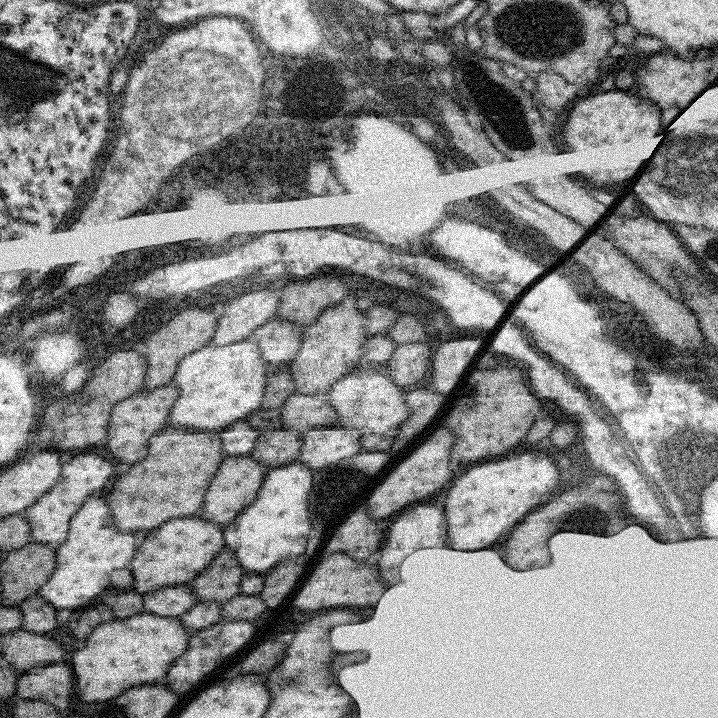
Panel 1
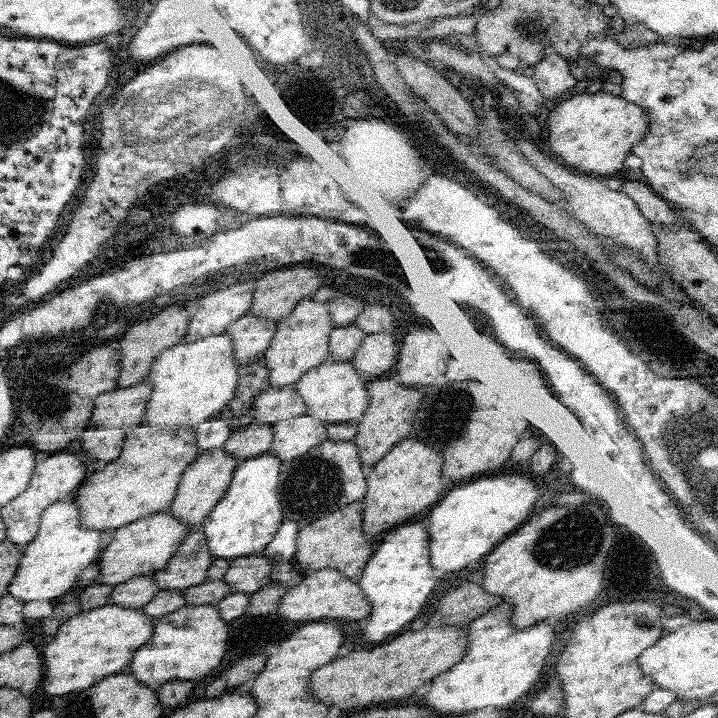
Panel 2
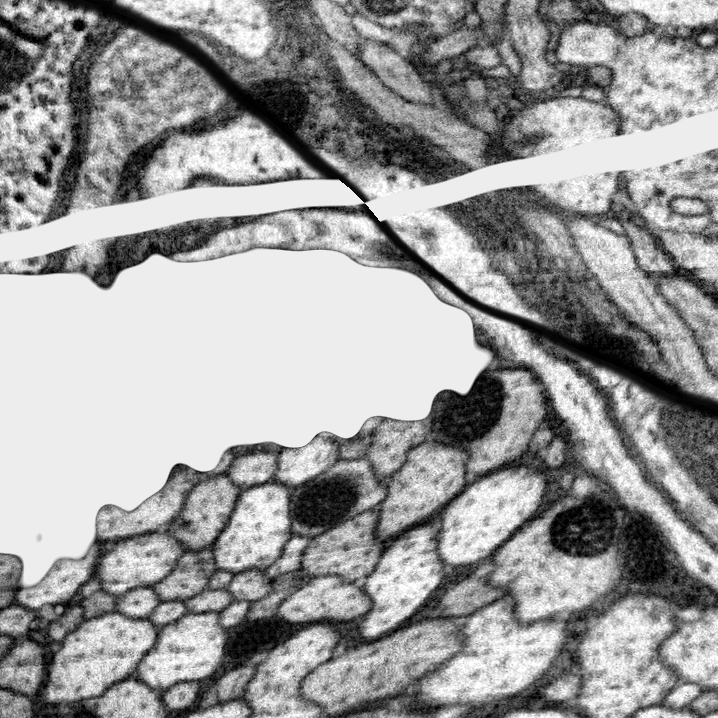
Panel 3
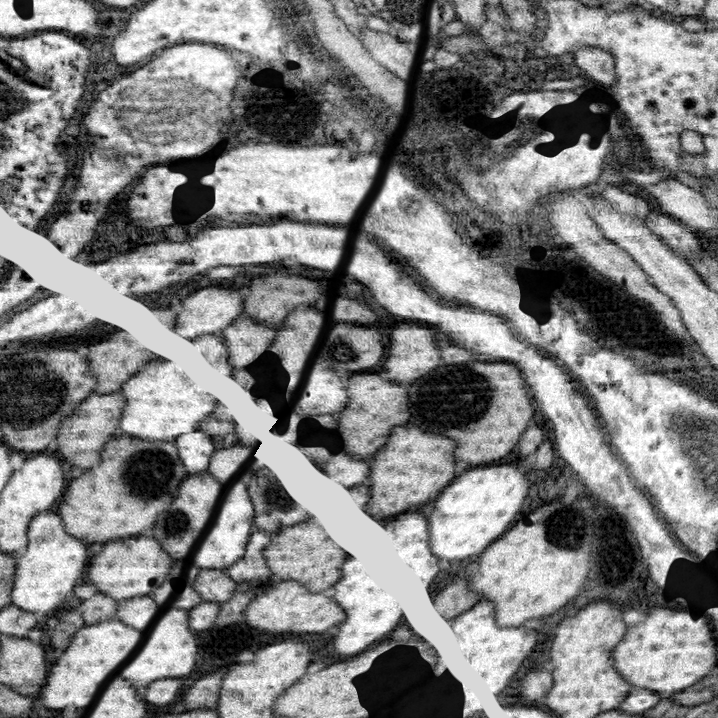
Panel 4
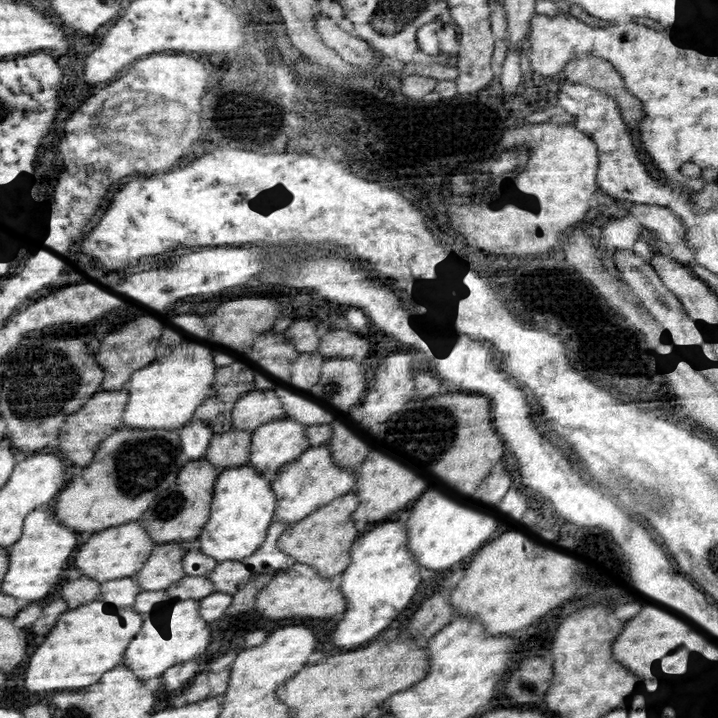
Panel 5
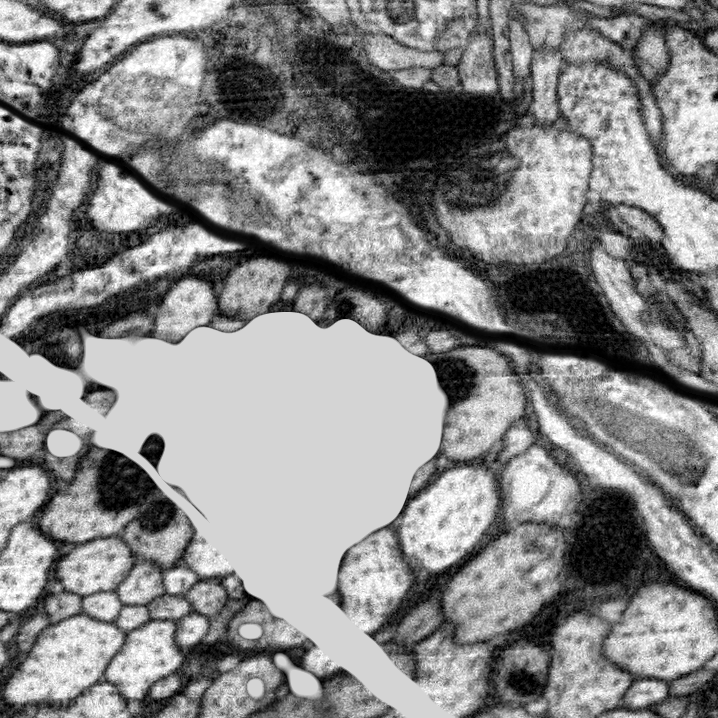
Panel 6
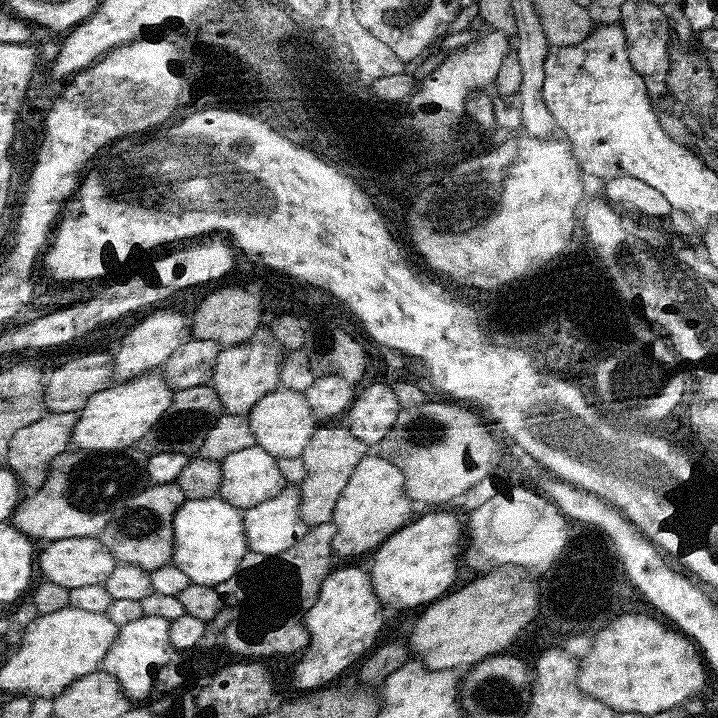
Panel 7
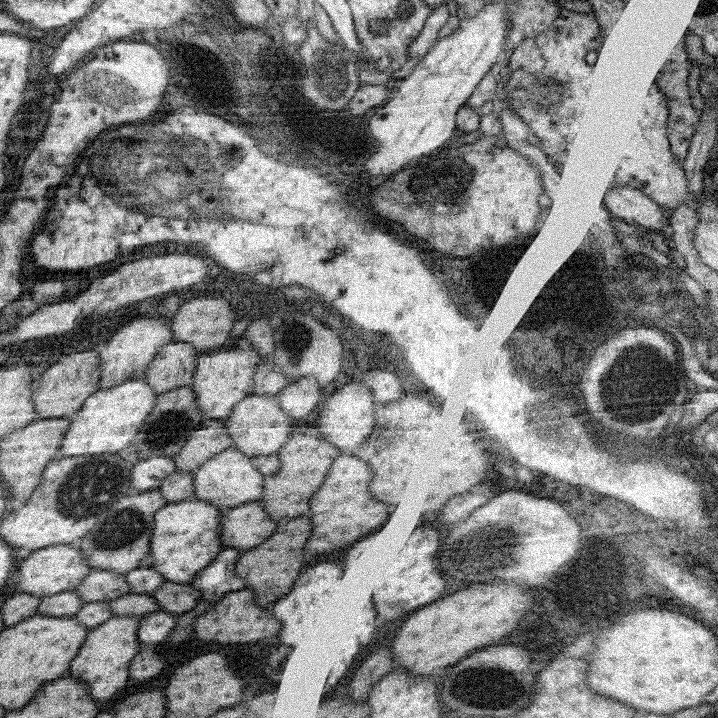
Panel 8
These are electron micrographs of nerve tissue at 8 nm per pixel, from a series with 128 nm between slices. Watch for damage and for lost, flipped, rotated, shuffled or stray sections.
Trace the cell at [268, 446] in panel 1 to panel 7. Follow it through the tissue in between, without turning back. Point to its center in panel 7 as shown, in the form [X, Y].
[201, 479]

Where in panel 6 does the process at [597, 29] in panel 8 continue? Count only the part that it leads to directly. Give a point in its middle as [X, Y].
[702, 235]

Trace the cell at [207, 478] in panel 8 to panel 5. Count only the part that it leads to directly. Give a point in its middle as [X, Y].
[275, 445]

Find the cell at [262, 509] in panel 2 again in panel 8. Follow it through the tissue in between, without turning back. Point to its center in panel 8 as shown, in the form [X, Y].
[188, 533]

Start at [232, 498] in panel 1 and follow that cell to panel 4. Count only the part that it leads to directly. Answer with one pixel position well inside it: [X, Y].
[189, 532]

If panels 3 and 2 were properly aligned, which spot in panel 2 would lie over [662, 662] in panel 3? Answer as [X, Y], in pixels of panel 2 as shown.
[626, 674]

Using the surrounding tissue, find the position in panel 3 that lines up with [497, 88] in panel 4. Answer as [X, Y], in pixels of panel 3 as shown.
[500, 101]

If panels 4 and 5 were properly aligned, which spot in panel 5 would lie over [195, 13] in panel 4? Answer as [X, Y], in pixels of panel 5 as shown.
[181, 20]

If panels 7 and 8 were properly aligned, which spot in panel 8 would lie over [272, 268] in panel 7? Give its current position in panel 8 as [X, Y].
[257, 270]

